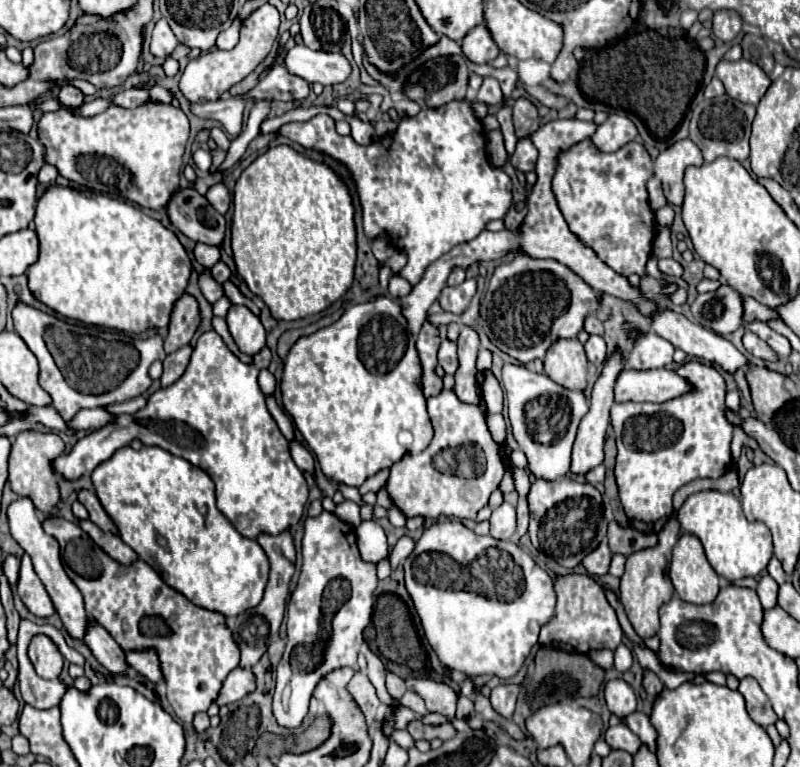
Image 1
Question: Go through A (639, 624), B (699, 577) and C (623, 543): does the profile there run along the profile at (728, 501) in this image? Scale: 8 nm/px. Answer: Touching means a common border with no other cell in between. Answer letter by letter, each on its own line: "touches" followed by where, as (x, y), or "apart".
A: touches (678, 520)
B: touches (705, 554)
C: apart

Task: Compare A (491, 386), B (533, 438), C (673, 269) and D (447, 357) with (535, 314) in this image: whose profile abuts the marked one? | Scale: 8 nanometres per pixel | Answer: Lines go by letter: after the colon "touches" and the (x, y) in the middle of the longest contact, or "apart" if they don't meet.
A: apart
B: touches (523, 364)
C: apart
D: apart

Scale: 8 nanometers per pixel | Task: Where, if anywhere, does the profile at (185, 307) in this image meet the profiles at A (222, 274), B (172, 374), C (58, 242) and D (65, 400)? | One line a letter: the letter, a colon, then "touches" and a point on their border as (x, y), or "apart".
A: apart
B: touches (178, 349)
C: touches (172, 309)
D: touches (163, 346)

